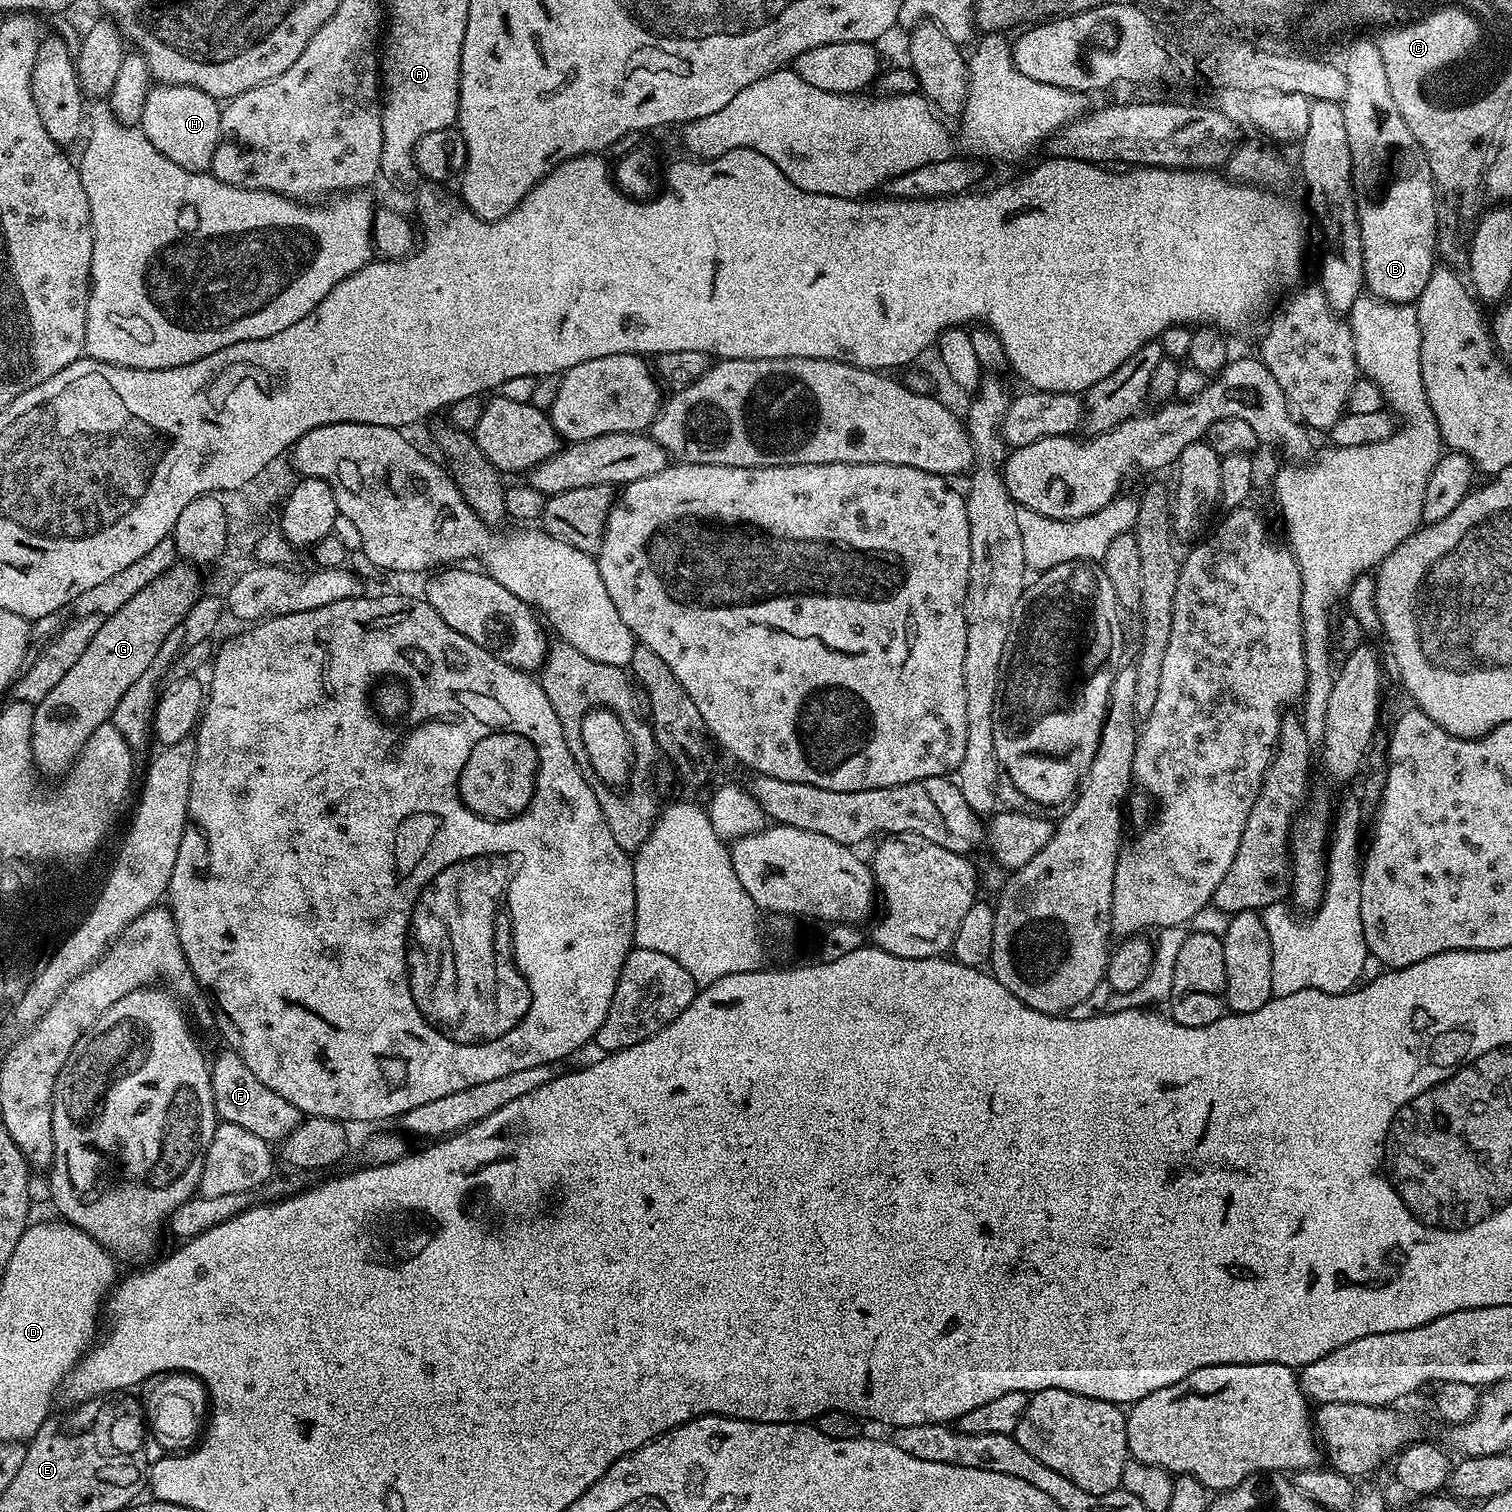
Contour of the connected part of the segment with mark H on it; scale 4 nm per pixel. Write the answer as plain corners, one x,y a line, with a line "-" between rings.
157,83
147,90
138,127
154,150
170,158
174,166
191,172
207,172
212,166
214,150
218,150
221,111
221,105
208,92
194,86

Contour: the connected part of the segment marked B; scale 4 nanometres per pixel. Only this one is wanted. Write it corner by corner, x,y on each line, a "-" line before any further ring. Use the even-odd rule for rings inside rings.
1356,40
1348,48
1348,57
1342,60
1342,67
1346,74
1346,94
1342,101
1344,117
1346,118
1346,134
1350,138
1350,158
1352,159
1352,191
1356,198
1356,213
1360,224
1360,237
1362,238
1362,262
1364,263
1364,286
1371,295
1379,300
1385,300
1391,304
1412,304
1426,290
1426,282
1430,282
1432,269
1437,267
1438,255
1436,238
1438,229
1436,227
1436,196
1438,200
1438,189
1432,179
1432,166
1420,151
1420,144
1414,138
1410,126
1402,122
1402,114
1398,114
1398,105
1394,102
1394,94
1390,94
1390,85
1386,78
1386,69
1382,62
1379,43
1372,40

